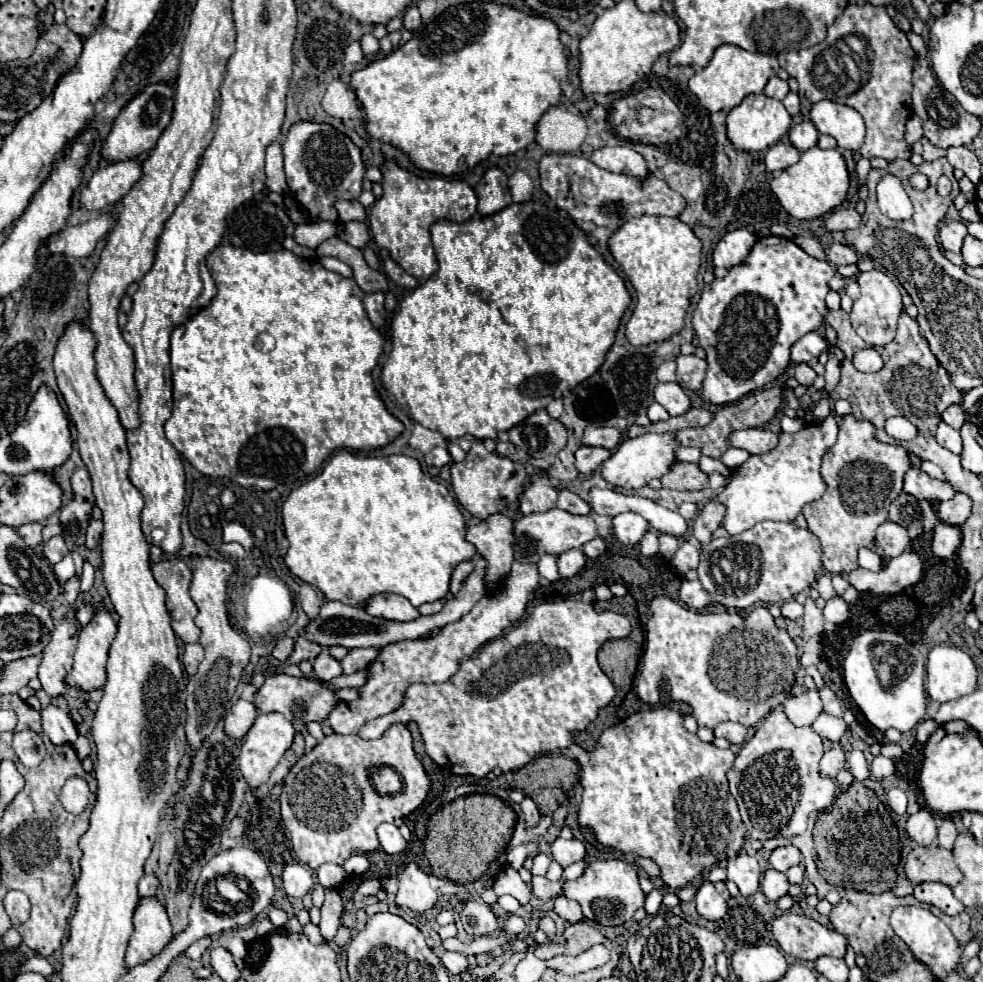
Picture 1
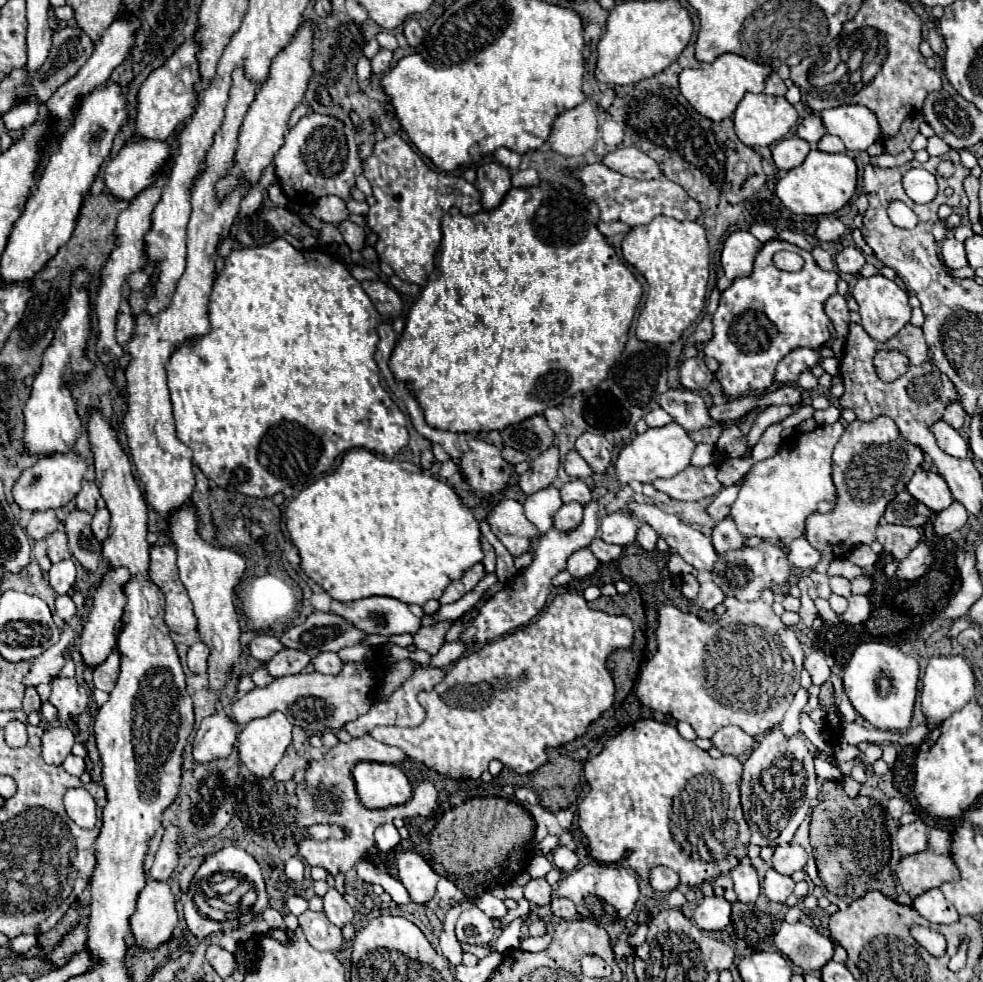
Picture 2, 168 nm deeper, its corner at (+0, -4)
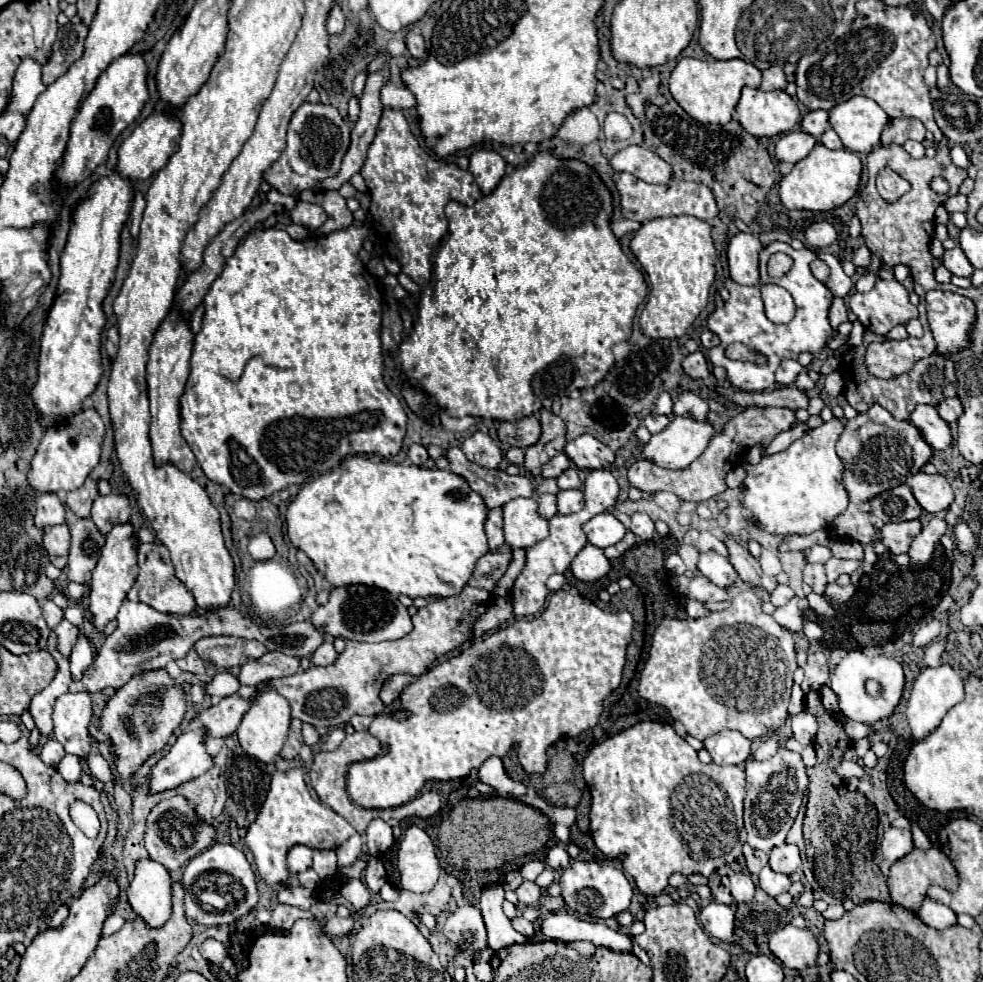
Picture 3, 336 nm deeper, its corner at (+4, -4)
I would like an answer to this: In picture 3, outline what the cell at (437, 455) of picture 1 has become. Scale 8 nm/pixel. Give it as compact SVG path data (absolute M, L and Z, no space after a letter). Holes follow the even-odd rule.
M411 445L407 455L409 455L409 459L411 459L415 465L419 465L419 467L421 467L421 465L425 465L425 461L429 459L429 455L427 455L427 449L425 449L423 445Z

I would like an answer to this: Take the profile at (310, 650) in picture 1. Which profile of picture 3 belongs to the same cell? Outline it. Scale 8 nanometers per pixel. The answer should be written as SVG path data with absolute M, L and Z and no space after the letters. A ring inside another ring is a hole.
M271 651L271 653L265 653L261 659L245 663L237 679L241 681L241 685L257 685L257 683L265 683L275 677L295 675L297 671L299 671L297 657L289 657L285 653Z

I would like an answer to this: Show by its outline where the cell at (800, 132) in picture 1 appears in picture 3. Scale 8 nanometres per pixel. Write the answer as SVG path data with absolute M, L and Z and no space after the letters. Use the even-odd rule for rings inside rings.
M809 111L809 113L801 119L801 131L813 135L815 139L819 139L827 127L829 127L827 111Z

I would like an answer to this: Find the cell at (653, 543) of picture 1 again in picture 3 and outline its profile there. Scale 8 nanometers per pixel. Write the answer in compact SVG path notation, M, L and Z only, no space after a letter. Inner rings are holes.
M633 513L631 515L631 527L629 527L629 531L635 533L641 541L651 541L653 535L655 535L653 521L645 513Z

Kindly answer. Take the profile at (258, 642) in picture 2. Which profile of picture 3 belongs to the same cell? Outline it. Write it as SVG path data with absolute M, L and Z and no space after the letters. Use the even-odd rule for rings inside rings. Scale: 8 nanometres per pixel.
M203 637L195 643L195 651L203 661L209 661L217 667L241 667L247 661L259 659L267 653L267 647L253 639L241 639L241 637Z

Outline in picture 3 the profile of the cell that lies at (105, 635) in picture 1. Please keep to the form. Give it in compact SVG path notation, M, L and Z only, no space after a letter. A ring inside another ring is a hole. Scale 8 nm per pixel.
M131 523L115 525L111 533L107 535L107 543L103 547L103 553L97 561L97 567L93 569L93 579L91 579L91 593L89 593L89 611L93 615L91 623L93 627L101 633L105 625L117 617L117 611L127 597L131 585L135 583L137 577L137 541L135 541L135 529Z

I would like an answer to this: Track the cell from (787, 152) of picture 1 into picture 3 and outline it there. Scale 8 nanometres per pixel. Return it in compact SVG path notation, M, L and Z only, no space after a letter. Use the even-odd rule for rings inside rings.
M791 131L785 133L777 143L775 143L775 159L777 161L787 161L787 163L797 163L809 155L813 145L817 143L815 137L803 131Z

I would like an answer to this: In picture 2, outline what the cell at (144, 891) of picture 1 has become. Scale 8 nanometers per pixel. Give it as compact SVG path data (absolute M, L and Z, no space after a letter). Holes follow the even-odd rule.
M169 825L165 827L161 845L155 853L155 863L149 871L149 879L157 881L167 881L171 873L177 869L179 863L179 849L181 849L181 839L179 839L179 827Z

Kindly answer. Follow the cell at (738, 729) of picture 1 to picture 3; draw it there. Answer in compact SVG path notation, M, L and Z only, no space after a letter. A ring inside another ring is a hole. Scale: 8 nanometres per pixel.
M723 729L707 737L703 743L717 765L739 765L751 755L751 741L739 731Z

